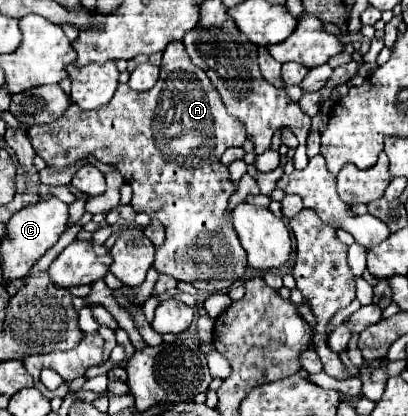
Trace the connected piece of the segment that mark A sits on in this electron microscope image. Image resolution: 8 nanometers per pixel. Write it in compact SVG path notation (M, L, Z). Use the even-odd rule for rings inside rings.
M182 41L166 47L160 79L150 91L136 93L126 83L120 83L106 107L84 111L72 103L54 123L30 127L28 137L36 153L52 169L68 169L94 155L122 173L134 191L134 211L148 213L150 219L158 219L166 229L166 241L156 247L154 269L158 273L188 283L242 279L248 265L246 251L230 219L224 219L228 199L236 187L220 157L228 147L244 145L246 127L228 115L216 87L186 55ZM200 241L210 241L210 253L208 259L204 257L196 263L194 255L202 245ZM206 265L210 279L206 277Z

